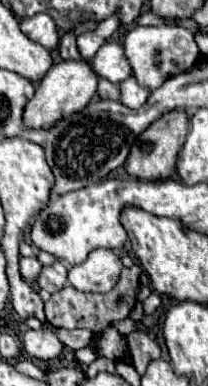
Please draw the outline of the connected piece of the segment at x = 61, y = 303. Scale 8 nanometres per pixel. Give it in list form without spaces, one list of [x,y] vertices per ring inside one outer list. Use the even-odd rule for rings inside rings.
[[[133,265],[131,269],[123,269],[119,283],[109,293],[85,293],[67,285],[61,291],[53,293],[51,299],[45,303],[45,317],[53,327],[63,327],[63,329],[81,327],[81,329],[91,329],[95,333],[101,333],[103,329],[109,327],[109,323],[129,317],[139,289],[139,277],[141,277],[141,267]],[[119,295],[123,295],[121,303],[119,303]]]

